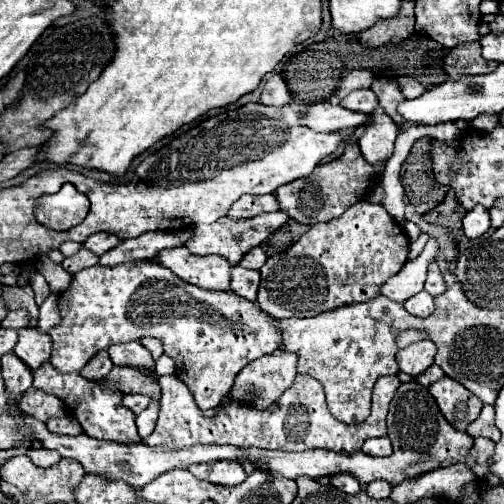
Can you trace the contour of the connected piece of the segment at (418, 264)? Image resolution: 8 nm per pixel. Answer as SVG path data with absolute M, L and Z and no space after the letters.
M431 236L423 248L423 252L409 260L401 272L397 276L393 276L391 280L387 280L381 288L381 294L385 294L387 298L395 300L395 302L405 302L409 300L413 294L423 290L425 278L427 278L427 268L431 262L437 260L439 254L439 242L435 236Z

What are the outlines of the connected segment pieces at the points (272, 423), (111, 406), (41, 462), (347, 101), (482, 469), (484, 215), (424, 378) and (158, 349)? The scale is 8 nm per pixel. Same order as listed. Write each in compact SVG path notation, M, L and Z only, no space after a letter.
M297 374L291 388L287 388L281 398L271 404L267 410L259 412L251 404L235 402L231 396L215 408L215 416L203 416L201 408L197 408L193 394L185 384L175 376L159 376L161 386L161 408L159 418L153 434L145 438L149 446L167 446L167 448L183 448L191 444L233 444L233 446L257 446L257 448L271 448L271 450L311 450L323 448L333 452L359 452L363 442L373 436L387 434L387 408L389 402L399 388L397 376L381 376L373 386L373 404L371 414L359 426L345 426L343 422L335 420L325 404L325 392L321 382L311 378L309 374Z
M49 362L41 364L41 368L33 370L33 386L53 394L63 400L69 414L75 416L75 420L81 424L83 432L97 440L113 440L113 442L137 442L137 426L135 426L135 414L123 406L123 392L117 392L117 388L111 388L103 380L87 380L79 372L61 374L57 372Z
M31 448L29 452L29 458L33 460L33 464L35 466L53 466L53 464L57 464L59 460L61 460L61 456L57 456L57 450L49 450L49 448Z
M353 90L339 104L343 108L347 108L347 110L369 114L369 112L373 112L377 108L377 96L371 90Z
M475 438L475 444L467 456L467 464L471 466L471 470L479 476L485 478L489 474L487 470L487 458L493 454L495 450L495 442L493 440L485 440L485 438Z
M475 206L463 218L463 232L467 238L475 240L489 230L489 210L485 206Z
M433 364L431 368L427 368L421 376L417 376L415 380L419 382L419 384L423 384L423 386L431 386L433 382L437 382L439 378L443 376L443 370L437 366L437 364Z
M141 338L139 340L151 354L153 354L153 358L157 360L161 354L163 354L163 346L161 346L161 342L157 340L157 338Z

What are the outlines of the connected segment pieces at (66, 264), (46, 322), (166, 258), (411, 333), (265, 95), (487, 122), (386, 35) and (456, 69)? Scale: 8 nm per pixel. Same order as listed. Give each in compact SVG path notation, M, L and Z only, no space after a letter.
M81 248L81 250L79 250L75 256L71 256L71 258L65 258L65 260L61 262L61 266L63 266L67 272L75 274L75 272L79 272L79 270L87 268L87 266L93 266L93 264L97 264L97 260L99 260L99 256L97 256L97 254L93 254L91 250L85 250L85 248Z
M49 294L47 300L39 306L39 330L47 332L51 328L55 328L57 324L61 322L61 316L59 316L59 308L57 308L57 296L55 294Z
M185 246L165 248L153 258L157 264L169 268L181 280L201 288L229 290L229 262L221 256L193 256Z
M405 330L397 336L397 346L405 348L405 346L417 342L417 340L423 340L423 338L425 338L425 332L421 332L421 330Z
M279 74L271 76L271 78L265 82L265 86L263 86L261 104L267 104L267 106L281 106L281 104L291 104L291 102L293 102L293 98L289 96L283 78L281 78Z
M481 114L481 116L477 116L477 120L471 122L471 126L475 126L477 130L483 130L483 132L489 132L497 126L497 120L499 120L497 114Z
M403 2L401 10L403 14L389 18L389 20L381 20L375 26L371 26L369 30L359 34L359 42L367 48L377 48L377 46L385 46L385 44L399 44L401 40L409 38L413 34L413 24L415 24L415 16L413 16L413 2Z
M467 42L455 46L443 58L443 70L451 80L457 80L465 74L489 74L497 68L497 62L489 62L481 56L479 42Z

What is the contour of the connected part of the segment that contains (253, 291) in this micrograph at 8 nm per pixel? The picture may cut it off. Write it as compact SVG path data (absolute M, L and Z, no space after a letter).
M241 266L231 268L231 290L239 296L255 300L259 288L259 270L247 270Z

